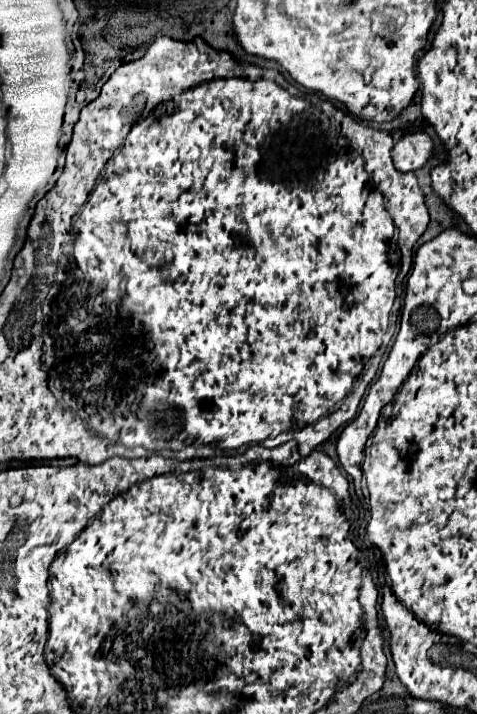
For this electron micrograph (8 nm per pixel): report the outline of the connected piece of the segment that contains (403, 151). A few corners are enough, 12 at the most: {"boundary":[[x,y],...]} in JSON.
{"boundary":[[423,131],[405,135],[393,147],[401,173],[415,173],[435,155]]}

